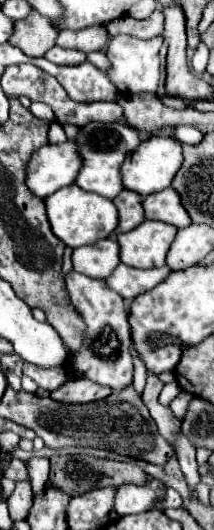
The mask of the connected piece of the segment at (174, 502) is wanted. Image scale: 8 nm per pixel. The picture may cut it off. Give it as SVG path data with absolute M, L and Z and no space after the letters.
M163 488L165 490L165 496L161 500L155 502L155 510L165 510L165 508L181 508L183 506L183 500L181 496L177 496L177 492L173 492L173 488Z

